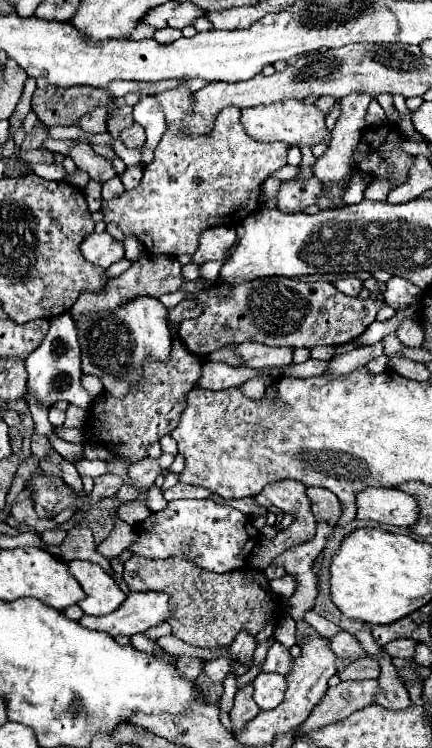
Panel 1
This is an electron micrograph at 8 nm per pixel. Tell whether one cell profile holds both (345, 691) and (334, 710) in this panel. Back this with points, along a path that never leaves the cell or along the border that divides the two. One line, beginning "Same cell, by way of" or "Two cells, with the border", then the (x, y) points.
Same cell, by way of (335, 693)

